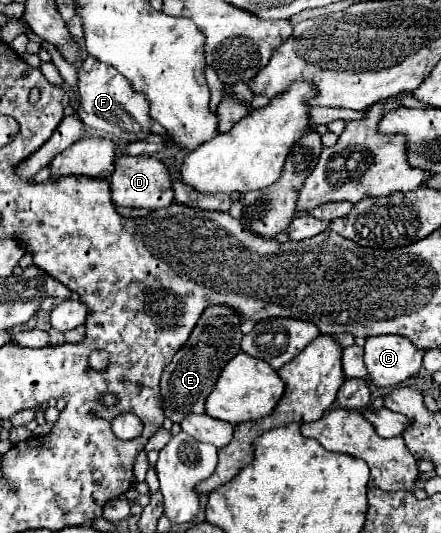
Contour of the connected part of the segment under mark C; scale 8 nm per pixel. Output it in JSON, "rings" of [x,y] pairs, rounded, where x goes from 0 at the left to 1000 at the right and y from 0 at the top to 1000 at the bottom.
{"rings":[[[837,630],[828,642],[828,687],[846,720],[896,724],[955,694],[959,657],[918,630]]]}

